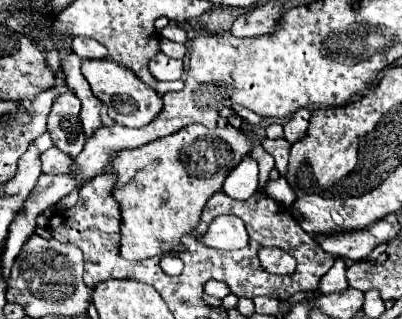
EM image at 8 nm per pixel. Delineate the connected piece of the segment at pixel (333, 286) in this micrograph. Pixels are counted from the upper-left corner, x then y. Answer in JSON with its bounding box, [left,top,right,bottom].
[320,258,348,294]

